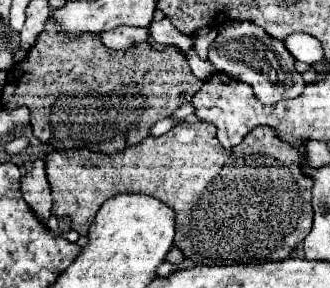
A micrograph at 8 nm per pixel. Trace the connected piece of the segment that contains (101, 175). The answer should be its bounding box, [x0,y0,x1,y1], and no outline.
[45,121,313,265]

